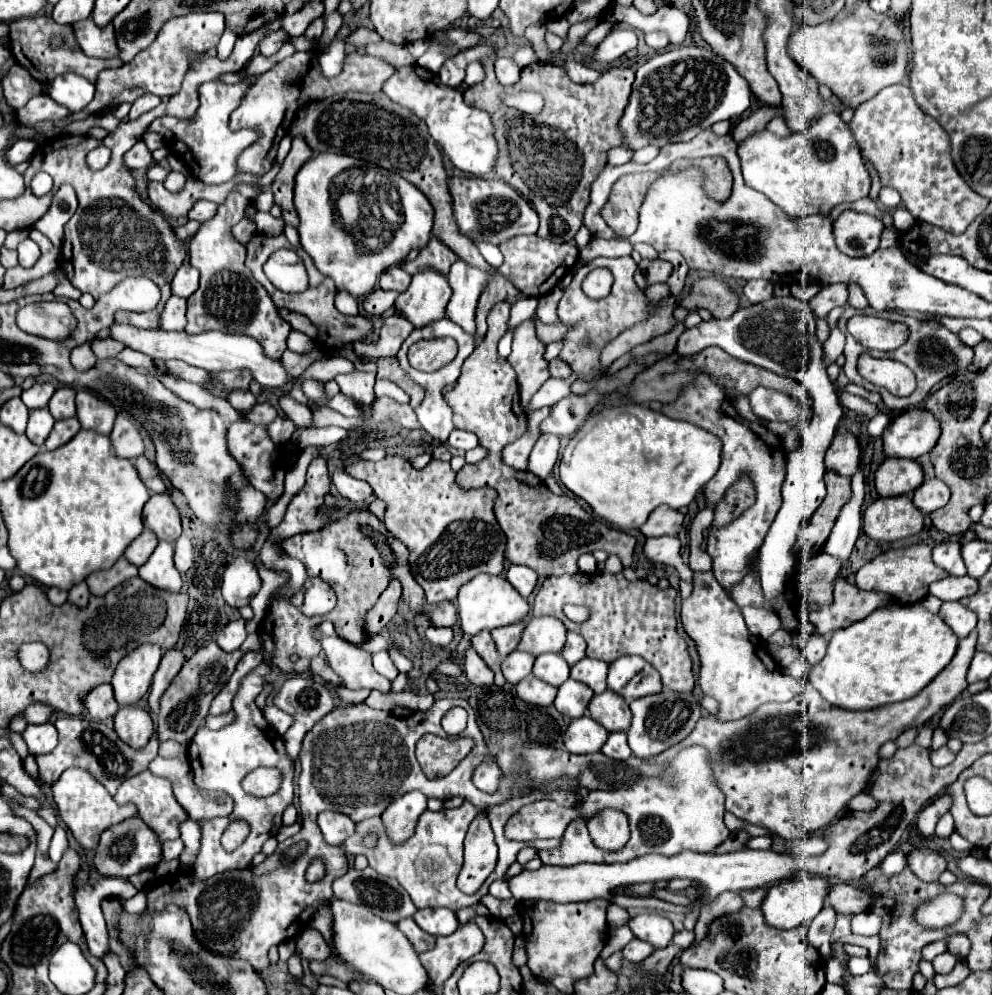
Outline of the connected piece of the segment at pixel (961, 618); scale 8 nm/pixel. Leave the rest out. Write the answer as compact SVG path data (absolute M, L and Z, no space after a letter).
M944 602L938 616L956 632L958 638L968 636L976 628L976 614L960 602Z

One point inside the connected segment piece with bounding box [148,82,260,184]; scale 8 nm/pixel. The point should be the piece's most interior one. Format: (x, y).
(209, 148)

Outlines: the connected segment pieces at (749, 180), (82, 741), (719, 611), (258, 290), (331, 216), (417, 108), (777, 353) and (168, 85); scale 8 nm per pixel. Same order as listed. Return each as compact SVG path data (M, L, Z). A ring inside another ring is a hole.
M836 112L822 114L808 132L792 132L780 138L768 130L750 134L738 144L744 182L766 194L790 218L828 214L832 208L866 198L870 174L860 158L860 150L850 136L848 124Z
M60 716L60 718L56 718L54 726L60 734L58 746L50 754L36 758L40 780L46 782L46 784L54 784L66 768L76 766L76 768L88 770L98 782L102 782L106 786L106 790L110 794L116 794L116 788L126 778L146 770L150 760L154 760L156 754L158 754L158 738L150 738L150 744L146 744L146 748L132 750L132 748L128 748L126 742L122 742L118 738L114 728L108 728L104 722L94 722L90 718Z
M712 572L694 574L694 592L682 602L680 618L686 634L698 646L702 662L698 684L704 694L718 700L720 720L738 720L766 702L788 702L804 690L806 680L788 676L770 656L766 642L748 632L738 606L714 580Z
M238 186L224 204L218 206L218 212L212 220L204 222L196 236L188 244L190 264L200 270L200 288L188 298L188 324L186 332L198 334L204 330L222 330L222 332L240 332L256 338L268 358L280 360L286 350L286 338L290 324L286 324L266 290L252 278L250 270L244 266L246 248L234 240L230 228L242 220L248 204L260 194L258 188Z
M318 154L310 158L296 174L294 204L300 216L300 244L312 256L314 266L334 280L338 292L348 292L354 298L370 294L378 282L378 276L392 264L398 264L408 256L414 246L424 248L432 232L432 204L422 196L420 188L408 184L402 176L378 166L366 166L352 156L342 154ZM354 174L364 174L366 186L360 188L362 220L354 226L346 226L342 218L336 218L336 200L342 188Z
M408 66L396 70L384 82L382 92L390 100L402 104L404 108L410 108L418 118L422 118L430 128L430 136L442 146L454 166L460 168L464 174L486 178L496 172L498 144L494 138L492 118L488 112L468 106L460 90L440 84L436 74L430 74L430 78L422 78L416 74L416 66Z
M794 296L786 298L770 298L766 302L740 308L726 320L708 320L700 322L694 328L684 330L678 338L676 352L696 354L708 346L720 346L730 356L756 364L760 368L772 370L780 376L790 376L804 384L808 392L814 396L814 416L810 426L802 432L800 442L794 450L786 450L786 478L782 484L782 508L778 510L760 550L760 584L764 592L764 610L778 614L778 598L784 594L786 582L794 568L794 558L790 554L800 524L812 516L812 512L822 504L826 496L824 488L824 456L832 444L836 434L836 424L844 410L838 404L838 394L830 378L826 376L826 368L822 366L822 344L816 338L814 316L810 306Z
M190 12L184 16L172 18L170 22L164 24L154 44L144 52L140 52L130 64L124 64L118 70L102 70L98 74L98 80L95 83L96 96L84 112L100 114L106 110L114 110L124 102L134 102L136 94L124 94L130 90L150 92L158 96L178 94L178 88L186 74L186 60L182 56L182 50L190 48L194 52L208 52L210 48L218 46L218 40L224 29L225 17L220 12Z

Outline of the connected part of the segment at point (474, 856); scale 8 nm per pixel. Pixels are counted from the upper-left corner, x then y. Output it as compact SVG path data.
M478 816L464 839L464 862L458 874L458 888L466 894L474 894L494 870L496 854L498 846L494 844L490 824L484 816Z

